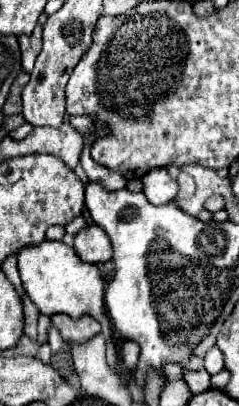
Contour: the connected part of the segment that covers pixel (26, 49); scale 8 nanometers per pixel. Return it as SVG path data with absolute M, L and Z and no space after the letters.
M37 24L37 28L33 30L31 36L19 36L19 46L21 46L21 64L23 64L23 70L25 72L31 72L33 70L33 64L35 64L35 58L39 56L41 52L41 32L43 28Z

